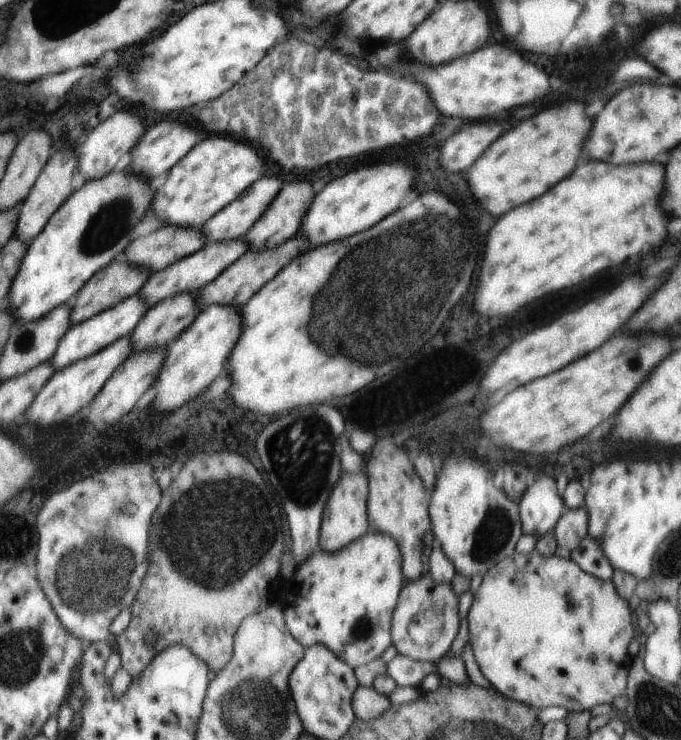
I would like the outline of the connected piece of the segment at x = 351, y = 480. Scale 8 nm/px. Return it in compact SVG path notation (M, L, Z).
M346 472L334 486L328 504L325 504L322 515L321 529L319 532L319 548L327 553L333 553L344 549L349 542L364 536L369 530L367 515L367 498L369 495L369 480L366 474L352 474Z

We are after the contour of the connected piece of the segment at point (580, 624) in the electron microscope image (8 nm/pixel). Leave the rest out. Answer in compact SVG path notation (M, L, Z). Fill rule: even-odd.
M534 549L529 553L514 553L485 572L482 583L474 595L467 619L475 660L483 675L491 682L492 687L499 690L505 697L520 701L525 705L536 706L539 711L547 706L562 706L568 713L579 713L588 711L598 704L612 705L614 698L626 694L629 670L624 664L624 658L631 652L631 644L634 644L634 626L632 626L630 613L631 608L628 606L628 601L617 593L616 585L612 580L605 581L596 578L592 573L583 571L571 557L563 558L555 554L543 555Z

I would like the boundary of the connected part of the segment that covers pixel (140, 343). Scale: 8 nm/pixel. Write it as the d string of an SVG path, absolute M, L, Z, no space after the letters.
M192 293L175 294L158 302L136 325L132 342L136 350L168 346L186 330L202 312Z

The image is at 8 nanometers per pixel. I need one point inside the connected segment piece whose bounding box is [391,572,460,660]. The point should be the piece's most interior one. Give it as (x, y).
(416, 597)

